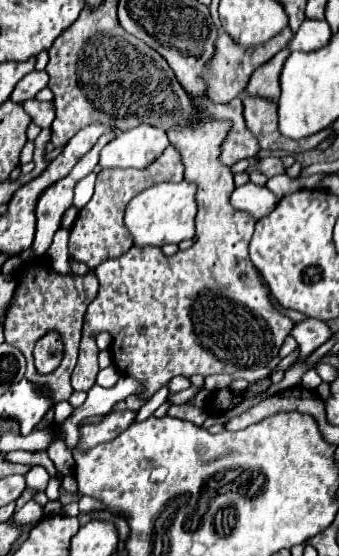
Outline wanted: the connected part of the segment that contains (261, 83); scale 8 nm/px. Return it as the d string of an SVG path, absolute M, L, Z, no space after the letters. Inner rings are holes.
M281 50L277 56L273 56L273 60L265 62L261 68L257 68L245 88L245 94L249 96L257 96L257 98L265 98L265 100L279 100L279 72L281 66L285 62L285 58L289 56L291 50Z

